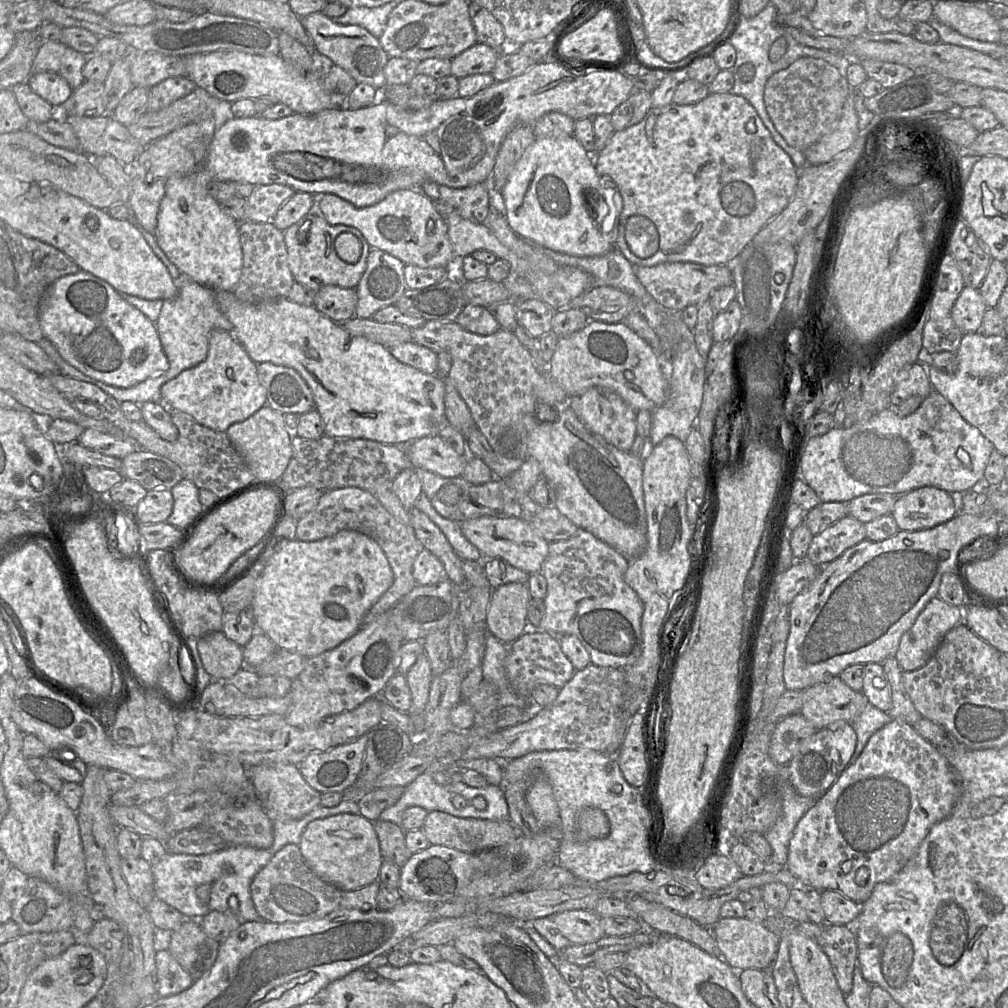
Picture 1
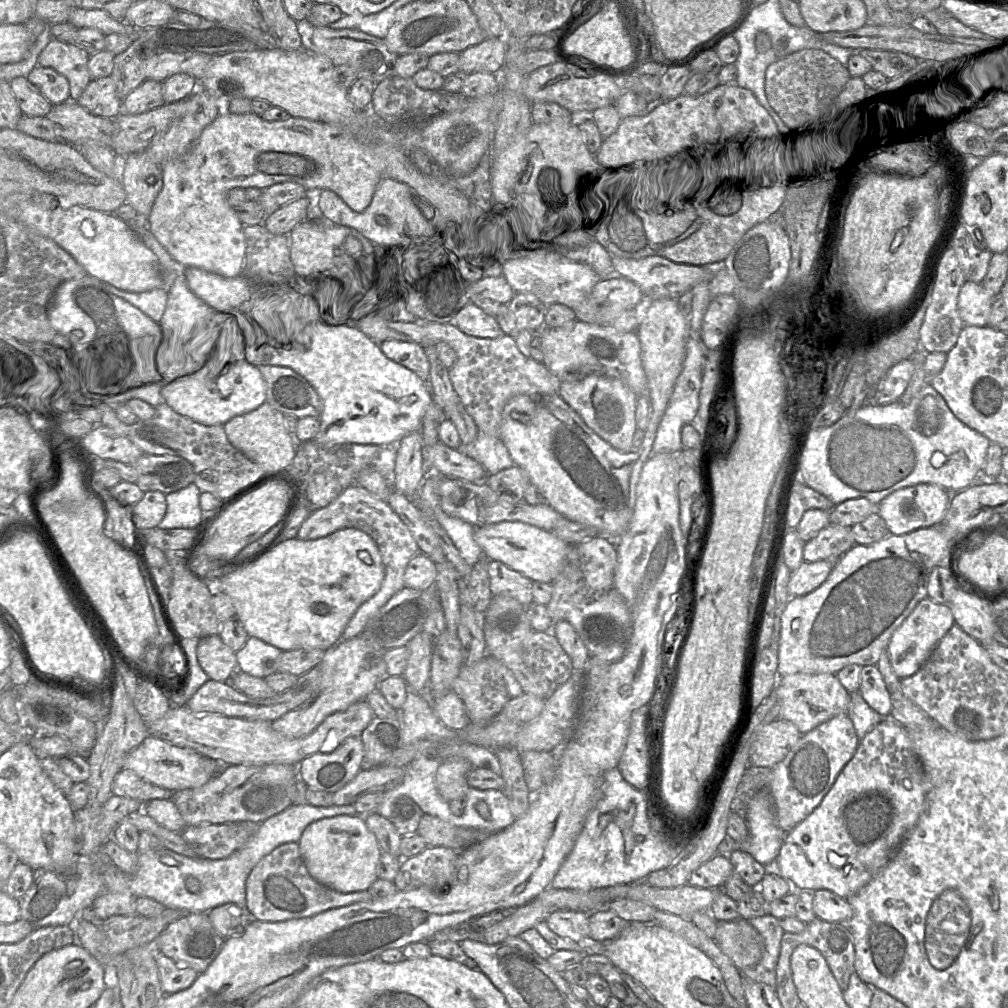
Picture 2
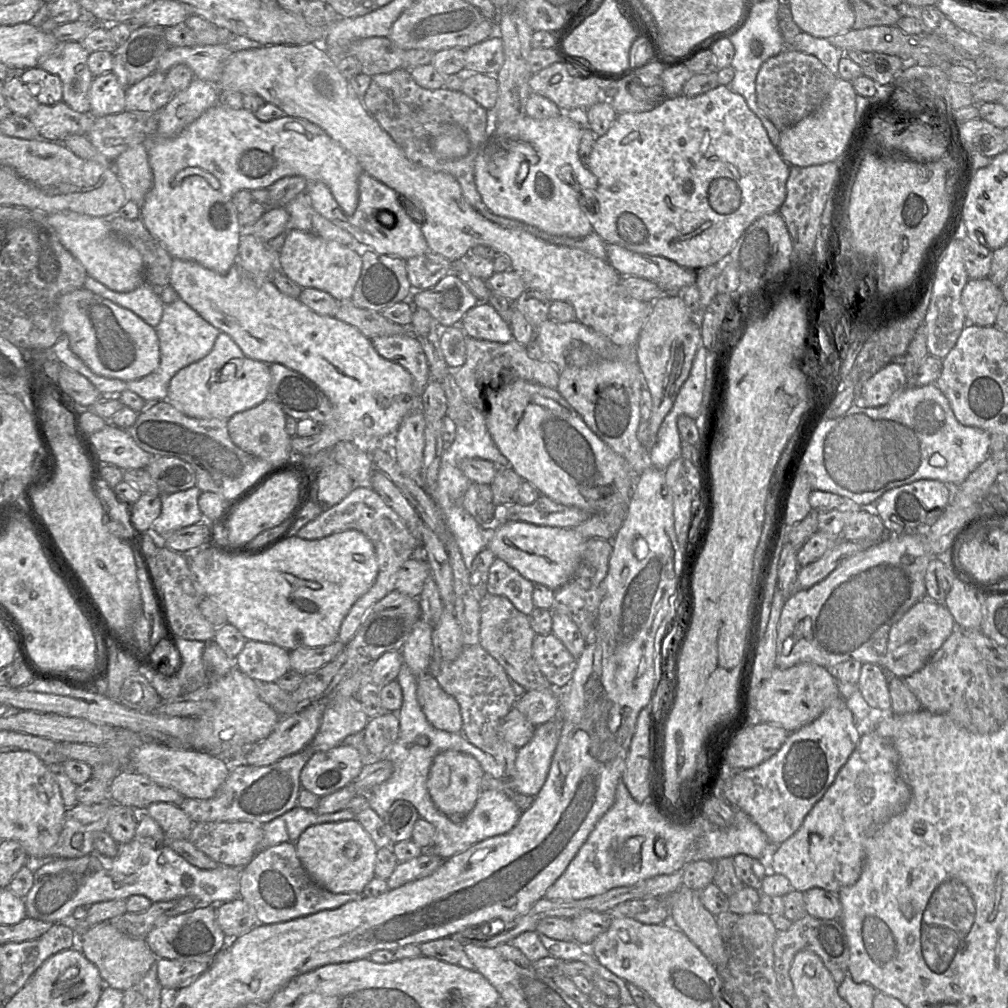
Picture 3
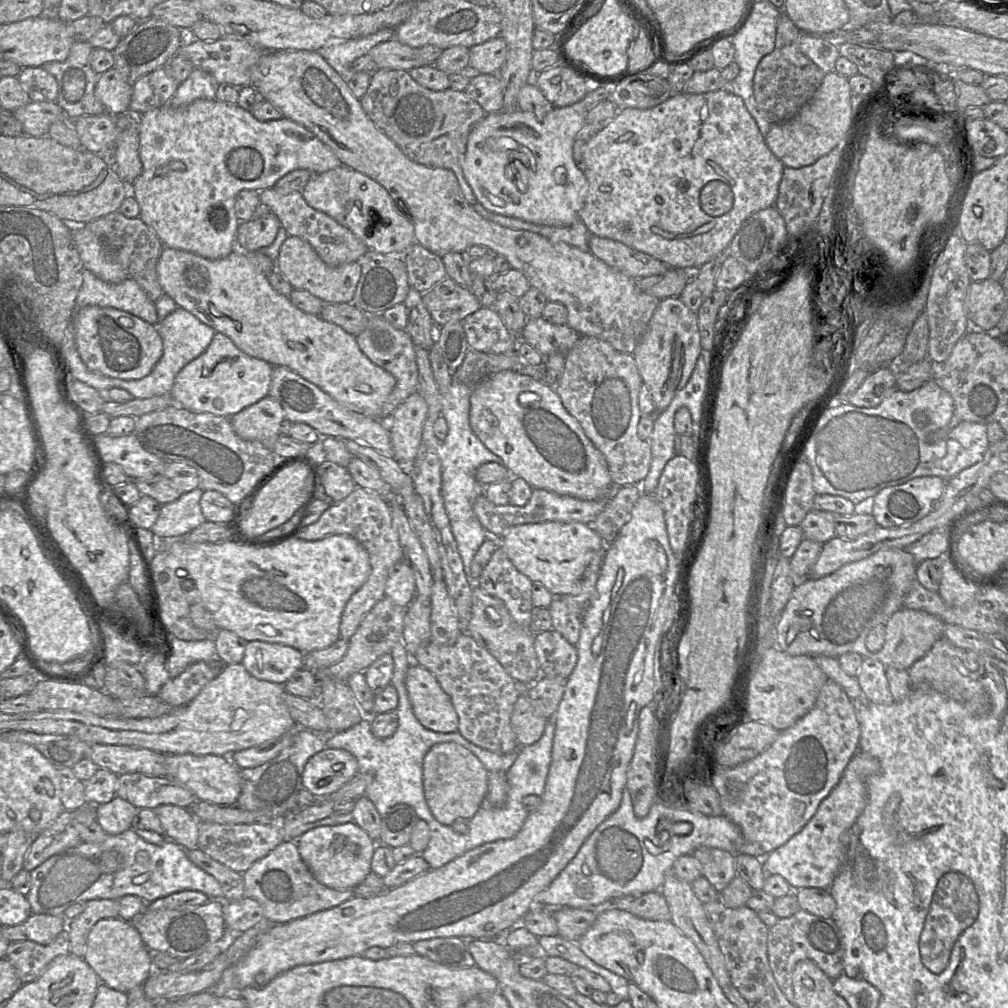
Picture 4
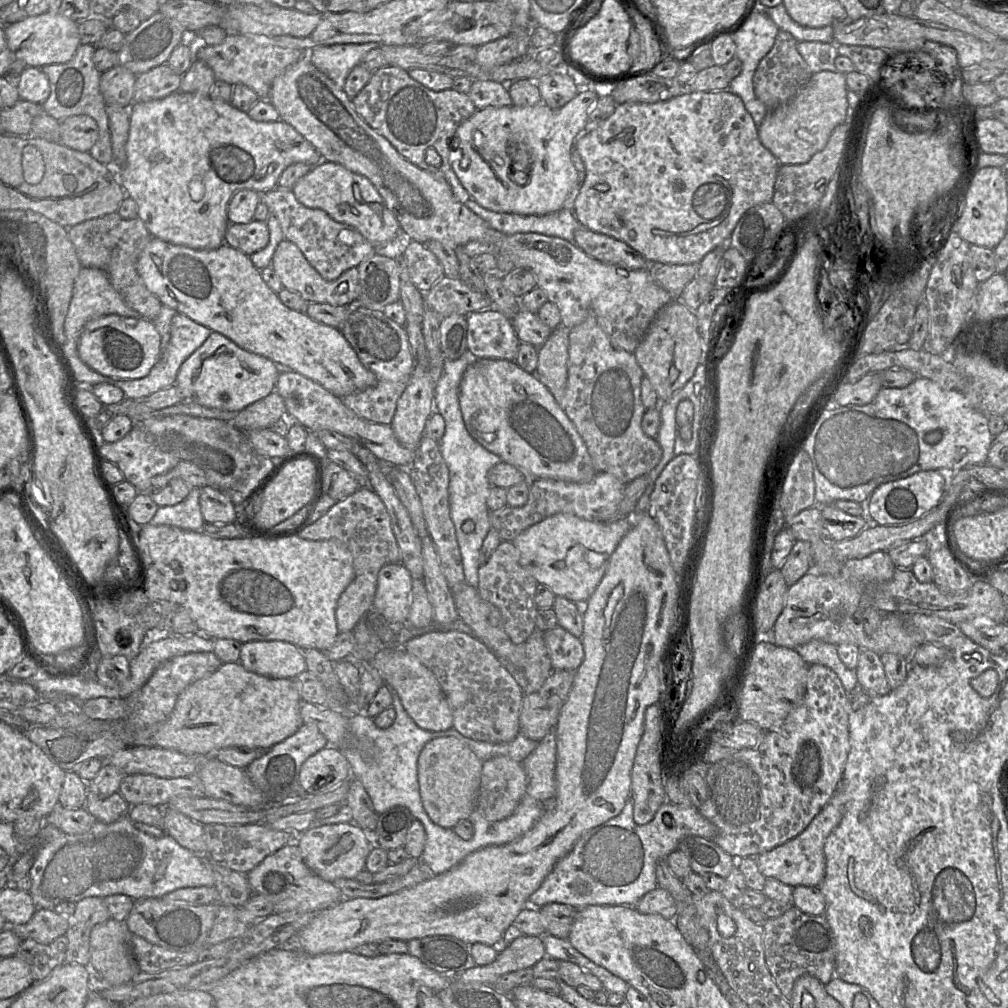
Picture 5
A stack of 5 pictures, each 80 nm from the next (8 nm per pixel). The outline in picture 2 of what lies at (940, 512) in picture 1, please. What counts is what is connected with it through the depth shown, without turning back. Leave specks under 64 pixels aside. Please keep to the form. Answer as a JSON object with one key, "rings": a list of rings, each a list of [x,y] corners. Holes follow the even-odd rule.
{"rings":[[[929,483],[902,488],[886,496],[878,504],[877,513],[883,518],[893,535],[902,535],[920,528],[939,525],[953,498],[953,492]]]}

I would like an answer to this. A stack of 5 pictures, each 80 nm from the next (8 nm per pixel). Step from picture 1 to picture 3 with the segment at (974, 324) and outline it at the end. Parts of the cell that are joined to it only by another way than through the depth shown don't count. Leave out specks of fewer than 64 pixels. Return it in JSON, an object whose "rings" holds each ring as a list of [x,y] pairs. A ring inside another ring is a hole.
{"rings":[[[988,277],[969,279],[965,285],[961,302],[967,323],[978,326],[994,326],[1001,305],[1005,302],[1001,287]]]}

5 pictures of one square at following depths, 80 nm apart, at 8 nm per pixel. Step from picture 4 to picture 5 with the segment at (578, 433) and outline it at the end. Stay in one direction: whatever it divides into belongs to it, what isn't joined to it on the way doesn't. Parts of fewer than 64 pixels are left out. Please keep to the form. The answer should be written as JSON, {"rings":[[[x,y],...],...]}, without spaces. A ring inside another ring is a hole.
{"rings":[[[479,358],[470,364],[465,370],[459,387],[459,405],[463,420],[469,434],[488,451],[500,456],[503,462],[513,465],[522,471],[528,479],[548,478],[563,480],[575,483],[588,482],[596,475],[597,471],[593,467],[587,446],[578,433],[572,421],[568,418],[565,411],[557,403],[548,388],[537,378],[535,373],[528,373],[520,368],[514,361],[499,360],[492,358]]]}

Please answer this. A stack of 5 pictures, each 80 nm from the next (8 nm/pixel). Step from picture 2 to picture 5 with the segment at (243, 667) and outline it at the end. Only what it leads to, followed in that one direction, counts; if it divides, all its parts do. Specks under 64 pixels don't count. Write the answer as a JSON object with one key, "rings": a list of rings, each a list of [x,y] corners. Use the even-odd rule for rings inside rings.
{"rings":[[[280,640],[243,643],[239,662],[250,672],[276,679],[294,679],[306,670],[302,650]]]}

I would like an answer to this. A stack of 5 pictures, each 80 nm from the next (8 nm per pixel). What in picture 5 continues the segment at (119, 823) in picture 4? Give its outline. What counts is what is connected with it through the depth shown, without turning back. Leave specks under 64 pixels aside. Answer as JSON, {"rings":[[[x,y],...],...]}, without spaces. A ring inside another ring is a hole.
{"rings":[[[87,786],[85,809],[96,821],[106,824],[115,822],[122,816],[128,815],[130,807],[118,791],[103,799]]]}

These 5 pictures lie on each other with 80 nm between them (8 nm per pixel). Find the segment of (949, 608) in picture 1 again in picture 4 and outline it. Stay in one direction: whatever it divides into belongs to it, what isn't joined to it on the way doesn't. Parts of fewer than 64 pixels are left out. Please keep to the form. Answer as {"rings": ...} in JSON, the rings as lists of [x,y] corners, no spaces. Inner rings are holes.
{"rings":[[[903,608],[895,612],[885,624],[885,641],[877,652],[871,652],[870,658],[885,666],[909,669],[913,663],[926,655],[934,643],[942,638],[945,623],[938,617],[925,611]]]}

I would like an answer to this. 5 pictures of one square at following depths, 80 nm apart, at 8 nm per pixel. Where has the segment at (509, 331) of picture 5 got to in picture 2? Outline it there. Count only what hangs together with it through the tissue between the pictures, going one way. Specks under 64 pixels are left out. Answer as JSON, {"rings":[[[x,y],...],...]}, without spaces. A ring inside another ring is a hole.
{"rings":[[[478,304],[466,309],[458,326],[466,334],[479,338],[499,338],[505,334],[497,318],[487,314]]]}

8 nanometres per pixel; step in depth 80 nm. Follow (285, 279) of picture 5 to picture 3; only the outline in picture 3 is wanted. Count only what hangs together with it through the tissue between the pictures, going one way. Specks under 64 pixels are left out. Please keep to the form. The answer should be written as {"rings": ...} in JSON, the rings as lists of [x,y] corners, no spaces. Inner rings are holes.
{"rings":[[[289,229],[279,251],[282,273],[302,289],[314,288],[329,293],[340,302],[349,301],[362,270],[362,250],[350,249],[336,241]]]}

